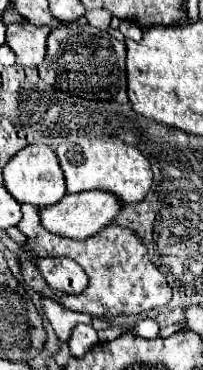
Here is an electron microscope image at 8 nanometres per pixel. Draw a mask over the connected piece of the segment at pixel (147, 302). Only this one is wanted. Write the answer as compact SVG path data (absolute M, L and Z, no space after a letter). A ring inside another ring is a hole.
M22 204L22 214L24 216L18 224L18 230L28 236L28 244L20 252L18 262L20 262L20 270L22 270L26 284L30 288L34 288L38 294L54 298L56 302L64 304L66 308L70 308L74 312L90 314L94 318L118 316L118 314L142 314L142 312L148 312L152 308L160 308L170 300L172 292L166 284L166 278L154 268L144 244L128 228L110 224L86 240L72 240L72 238L62 238L62 236L56 236L56 234L50 234L48 230L44 230L40 224L40 216L38 216L36 206ZM48 256L74 258L90 278L88 288L80 296L54 294L48 288L48 284L44 282L42 274L34 266L34 260L48 258Z

